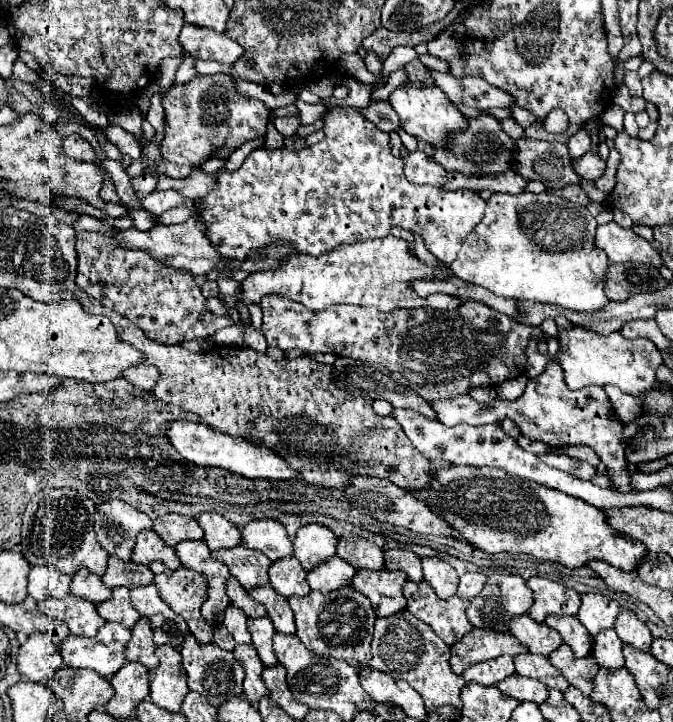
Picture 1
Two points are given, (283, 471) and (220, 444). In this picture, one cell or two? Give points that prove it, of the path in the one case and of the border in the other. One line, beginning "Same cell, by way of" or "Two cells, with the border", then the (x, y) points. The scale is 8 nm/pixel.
Same cell, by way of (250, 457)

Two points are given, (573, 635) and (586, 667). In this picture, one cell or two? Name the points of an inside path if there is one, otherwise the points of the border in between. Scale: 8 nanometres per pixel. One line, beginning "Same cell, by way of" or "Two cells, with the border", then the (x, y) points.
Two cells, with the border (563, 644), (569, 645), (572, 648), (572, 653), (576, 657), (582, 658), (587, 657), (589, 654), (591, 654)

